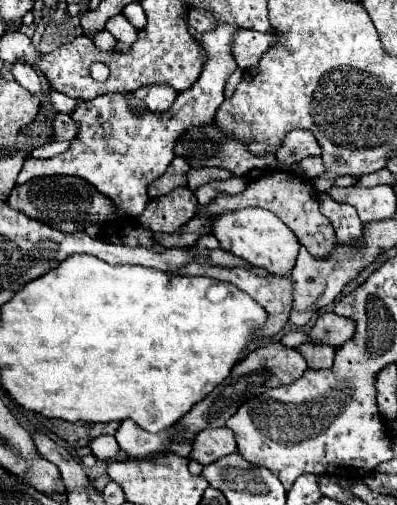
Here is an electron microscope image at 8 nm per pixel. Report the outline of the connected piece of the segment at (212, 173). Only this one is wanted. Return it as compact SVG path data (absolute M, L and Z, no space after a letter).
M203 167L199 171L189 171L187 173L187 185L191 191L195 191L199 185L211 181L211 179L231 179L233 173L231 171L225 171L225 169L219 169L219 167Z

